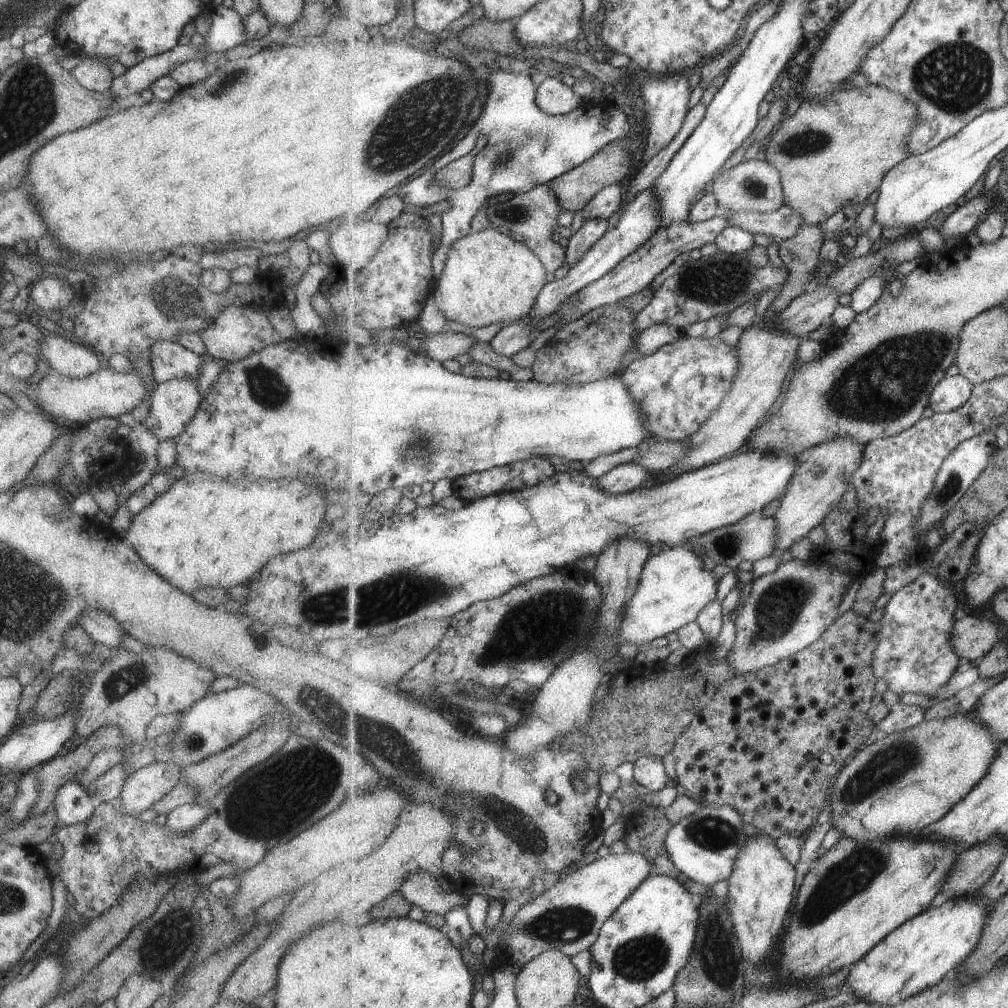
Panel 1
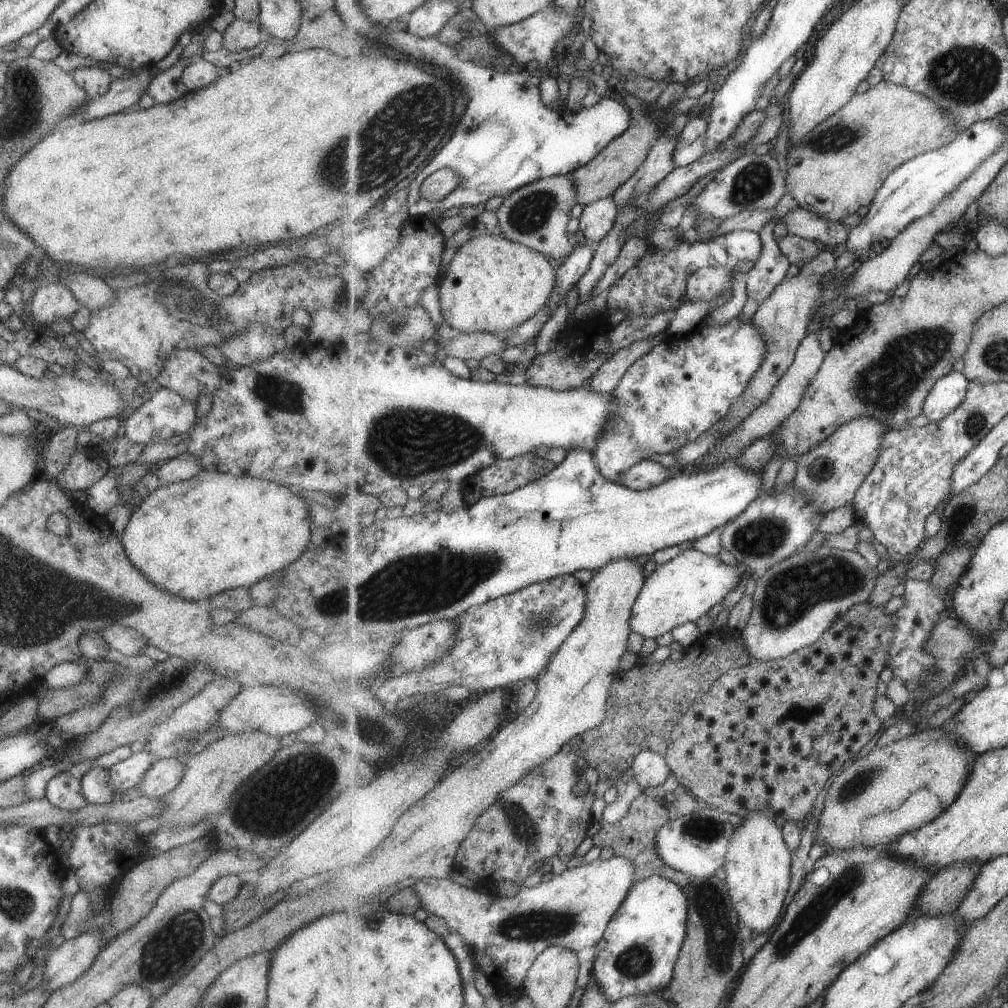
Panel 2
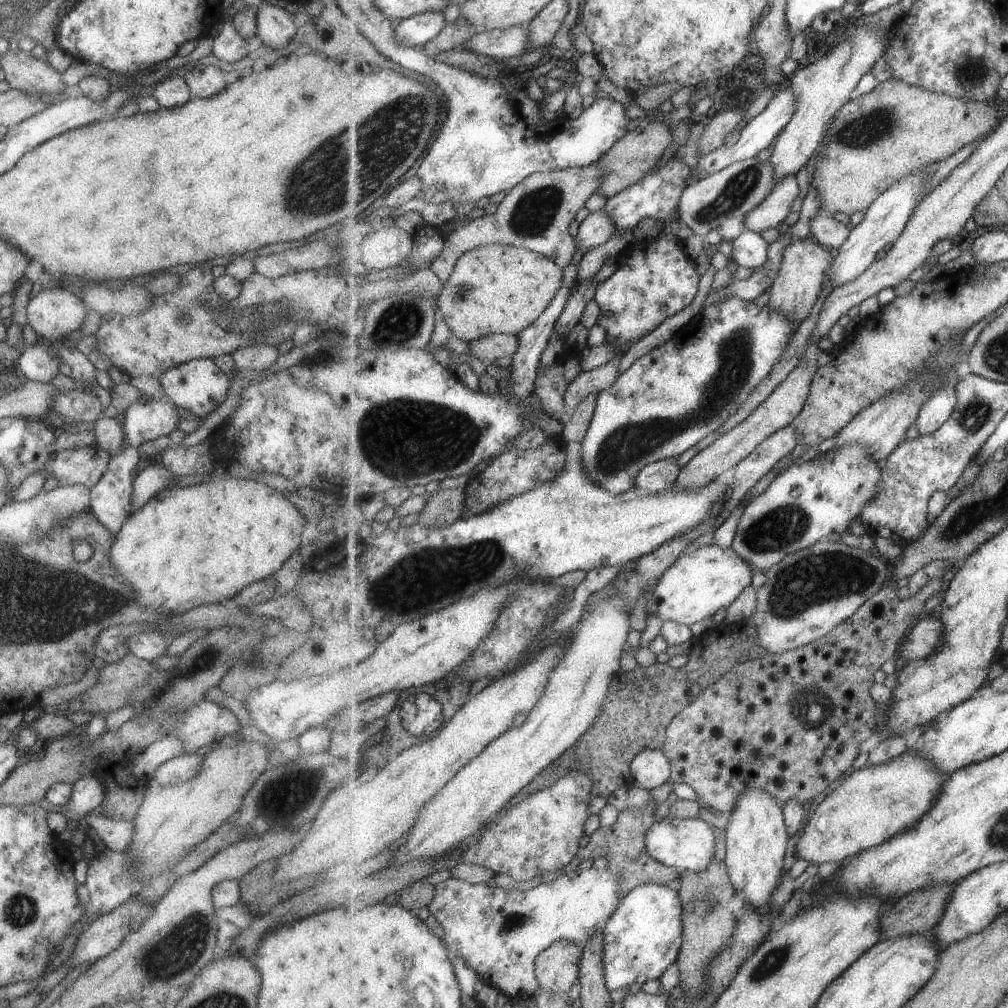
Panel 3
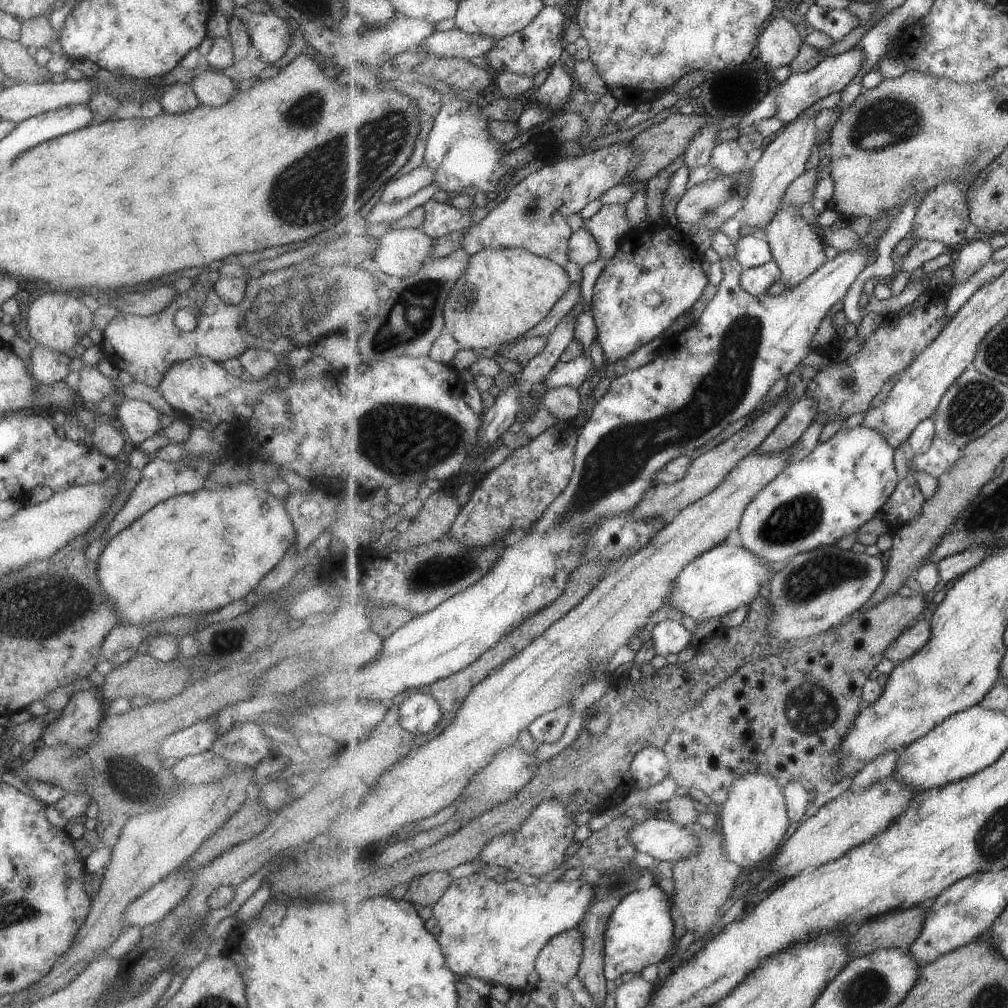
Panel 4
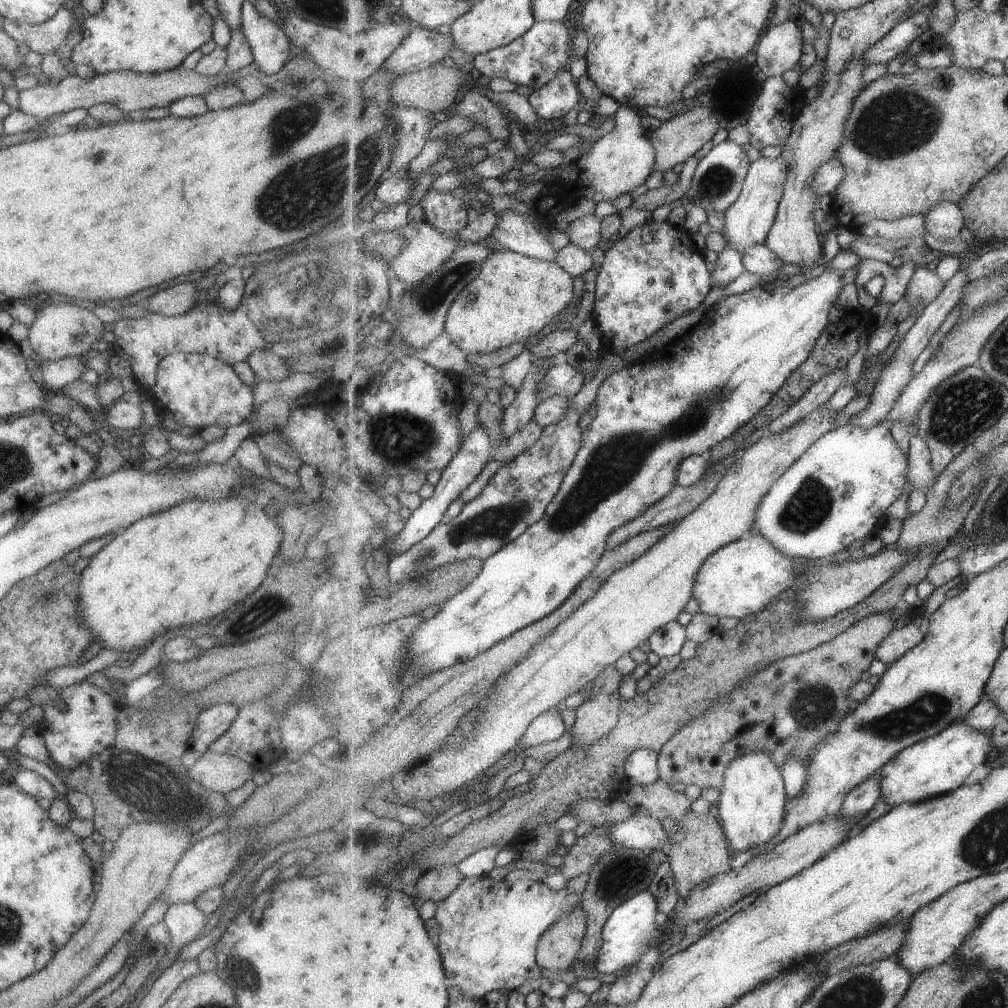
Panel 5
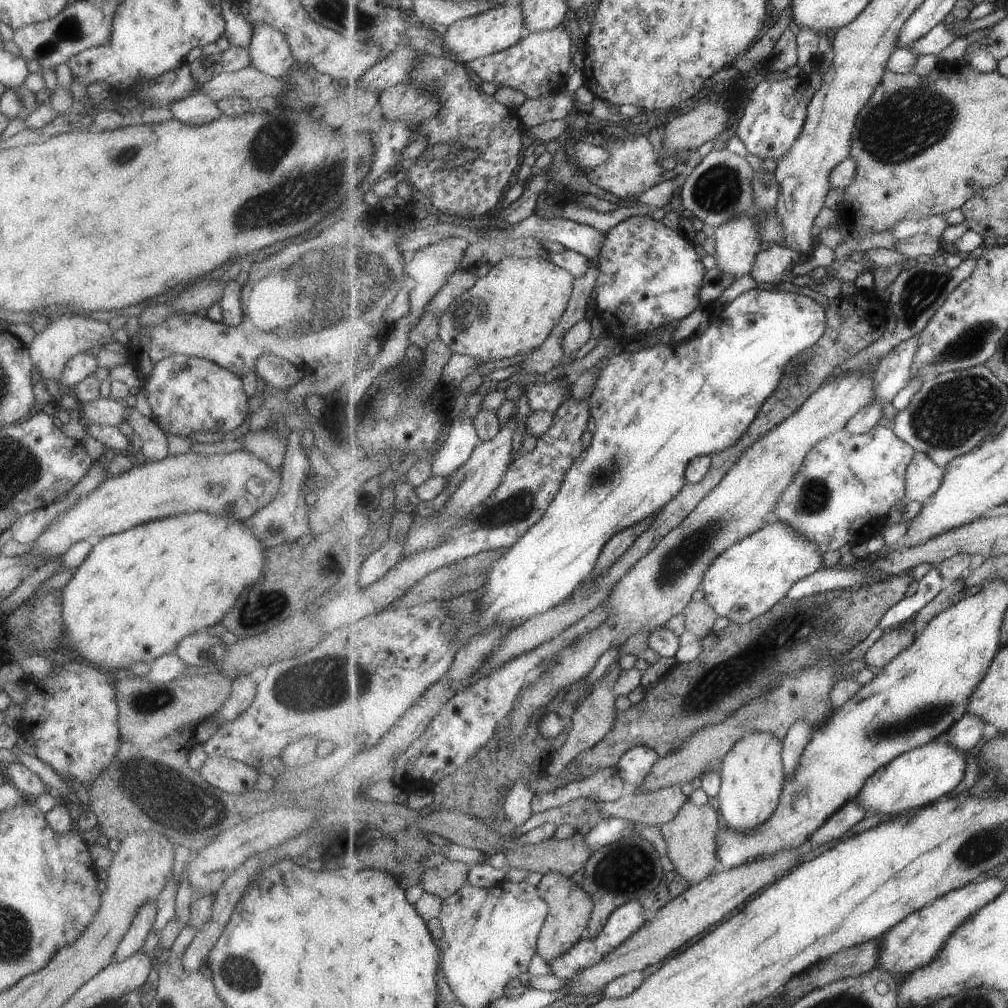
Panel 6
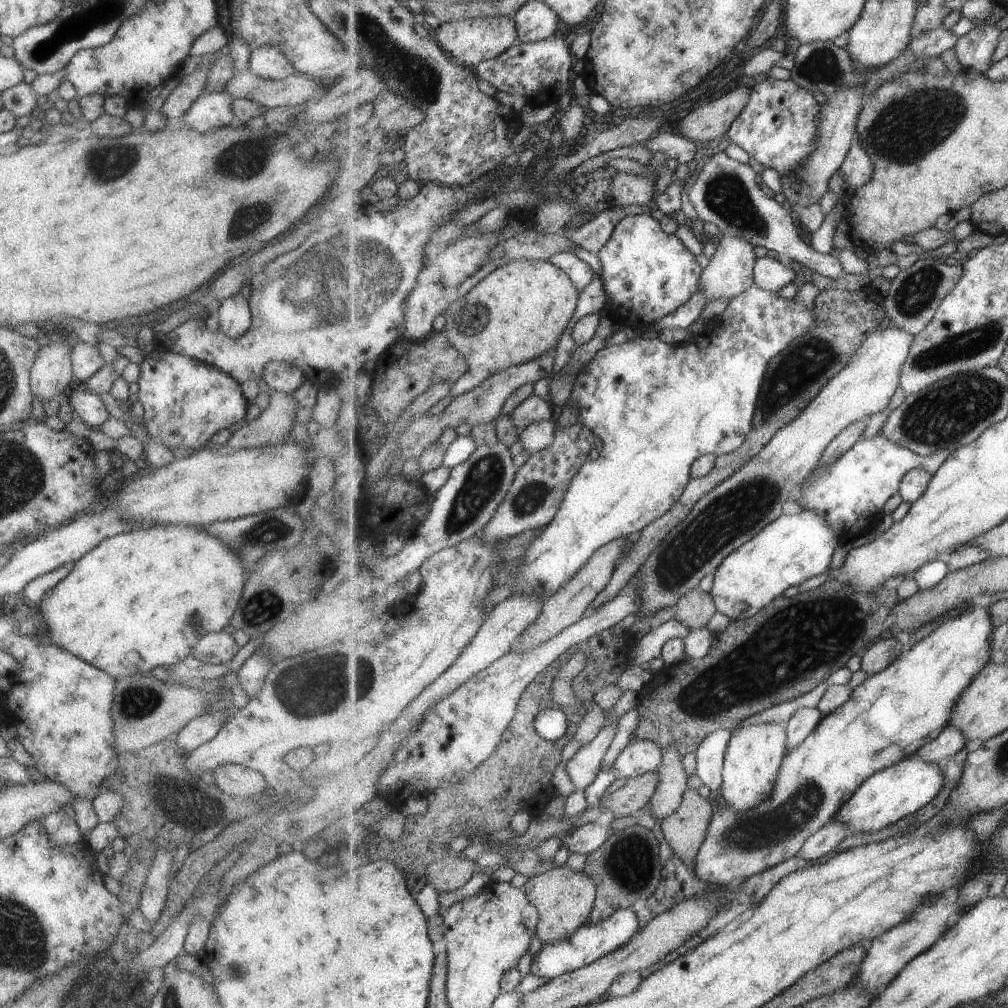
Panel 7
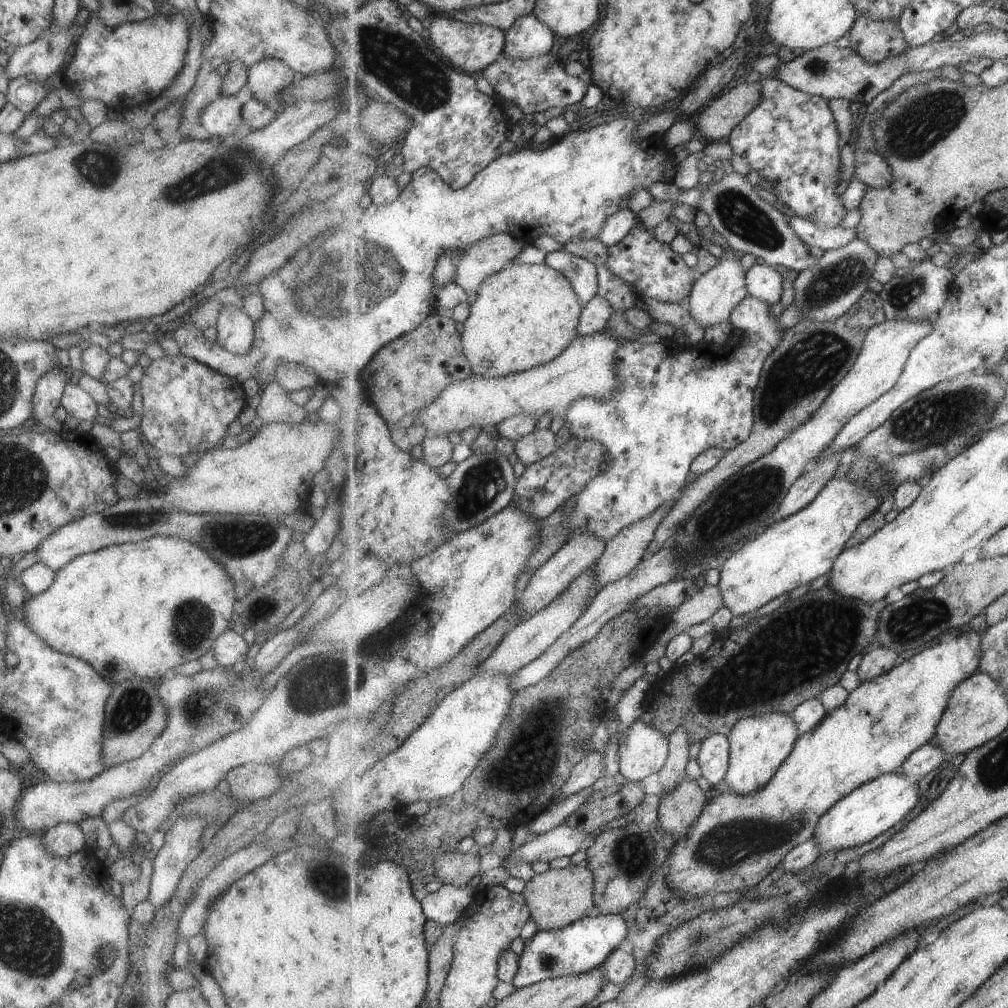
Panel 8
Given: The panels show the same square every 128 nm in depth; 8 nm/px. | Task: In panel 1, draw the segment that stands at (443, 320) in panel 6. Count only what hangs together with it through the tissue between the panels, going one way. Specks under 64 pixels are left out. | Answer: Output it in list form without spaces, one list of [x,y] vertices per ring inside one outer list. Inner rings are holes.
[[[489,228],[483,232],[471,232],[450,247],[445,269],[442,276],[435,280],[432,294],[447,319],[479,329],[497,322],[513,323],[521,316],[531,314],[547,283],[547,270],[534,249],[526,243],[517,242],[512,236]]]

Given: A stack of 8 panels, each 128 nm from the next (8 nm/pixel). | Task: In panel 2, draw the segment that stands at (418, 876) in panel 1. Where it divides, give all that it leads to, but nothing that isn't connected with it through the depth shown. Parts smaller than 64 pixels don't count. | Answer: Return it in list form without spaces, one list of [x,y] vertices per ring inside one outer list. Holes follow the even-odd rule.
[[[614,855],[607,860],[597,858],[590,863],[580,863],[577,867],[567,868],[559,875],[547,876],[534,887],[523,888],[510,897],[491,893],[487,888],[479,885],[471,888],[460,886],[451,879],[425,877],[409,884],[417,890],[425,910],[428,910],[431,915],[444,918],[450,930],[459,932],[461,934],[459,938],[463,938],[463,942],[473,948],[477,957],[477,966],[491,982],[496,987],[505,986],[509,990],[509,995],[517,996],[525,988],[525,978],[531,966],[549,946],[558,944],[575,952],[581,952],[591,946],[596,947],[606,933],[606,928],[615,912],[630,893],[634,880],[635,864],[629,858]]]

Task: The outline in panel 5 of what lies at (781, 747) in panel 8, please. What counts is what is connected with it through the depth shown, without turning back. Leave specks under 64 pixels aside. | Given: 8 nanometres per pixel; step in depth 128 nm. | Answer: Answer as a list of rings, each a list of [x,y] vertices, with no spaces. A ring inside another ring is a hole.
[[[757,750],[735,758],[727,766],[726,780],[719,803],[715,806],[715,813],[722,822],[733,853],[747,852],[771,842],[783,826],[788,798],[782,768],[767,752]]]

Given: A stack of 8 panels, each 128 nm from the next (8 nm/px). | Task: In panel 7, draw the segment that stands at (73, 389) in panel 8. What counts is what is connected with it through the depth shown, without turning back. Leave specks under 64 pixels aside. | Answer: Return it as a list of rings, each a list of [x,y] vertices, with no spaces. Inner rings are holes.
[[[89,391],[72,393],[67,402],[72,414],[81,419],[91,430],[97,429],[110,418],[101,398]]]

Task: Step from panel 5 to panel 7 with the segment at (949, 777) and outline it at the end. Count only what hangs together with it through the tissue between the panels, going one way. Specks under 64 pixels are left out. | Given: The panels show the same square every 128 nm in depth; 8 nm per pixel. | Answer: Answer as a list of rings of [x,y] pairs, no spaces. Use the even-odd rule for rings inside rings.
[[[913,754],[898,764],[871,776],[854,795],[854,798],[842,807],[833,821],[846,823],[850,828],[850,833],[881,831],[924,808],[939,795],[945,782],[946,775],[943,767],[938,763],[923,759],[921,755]]]

